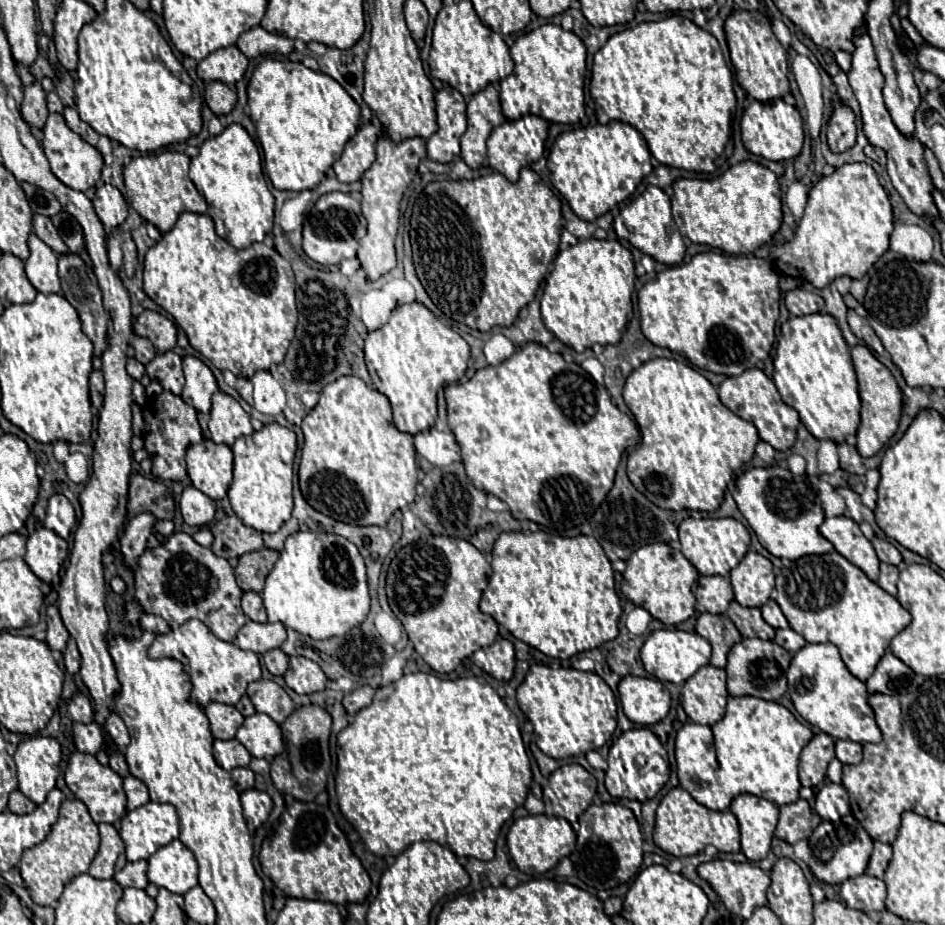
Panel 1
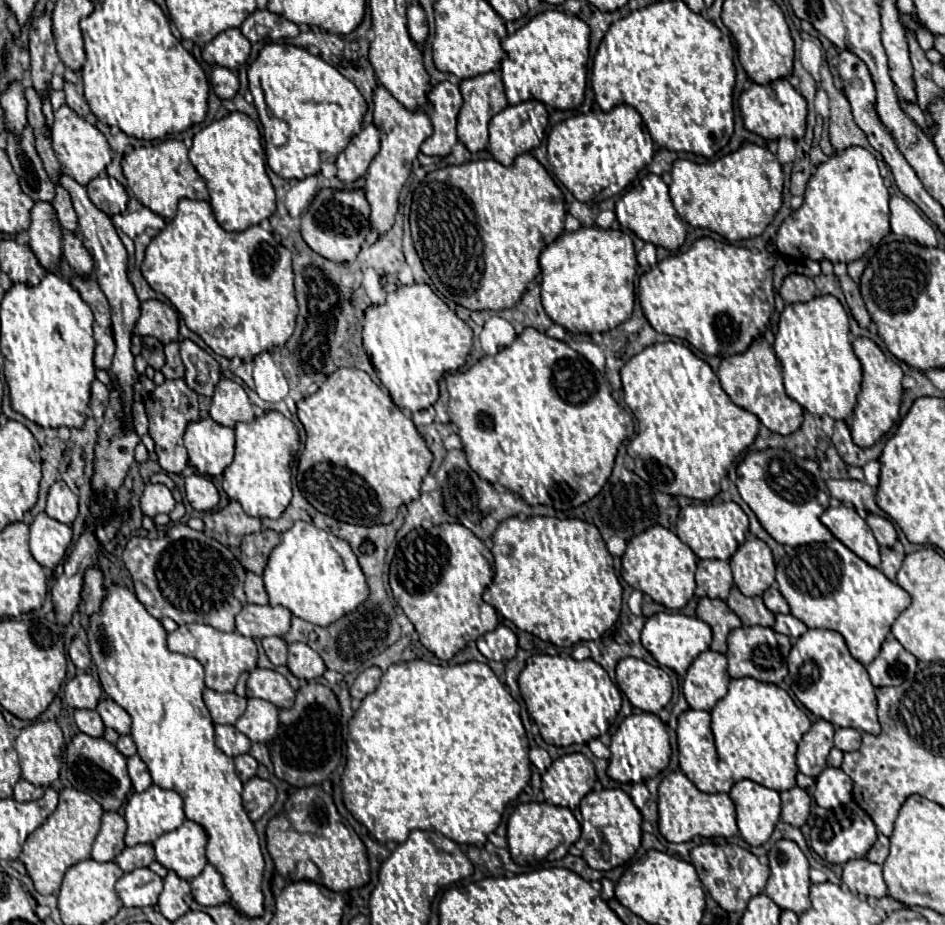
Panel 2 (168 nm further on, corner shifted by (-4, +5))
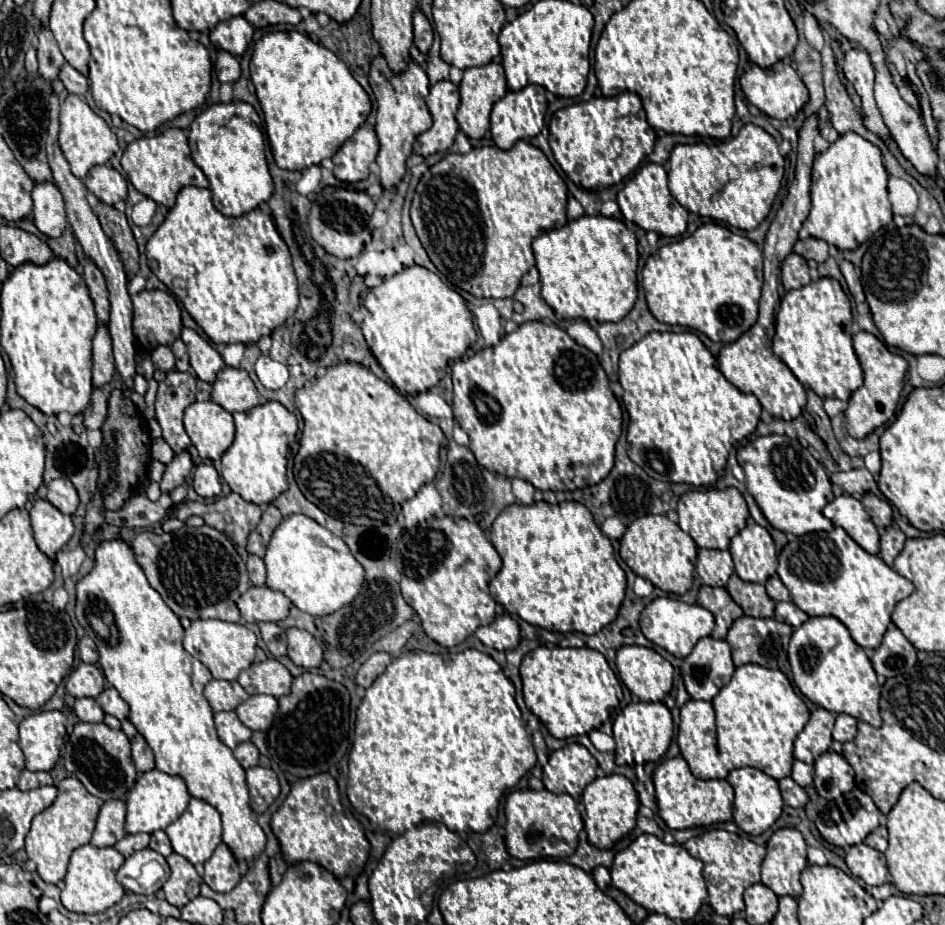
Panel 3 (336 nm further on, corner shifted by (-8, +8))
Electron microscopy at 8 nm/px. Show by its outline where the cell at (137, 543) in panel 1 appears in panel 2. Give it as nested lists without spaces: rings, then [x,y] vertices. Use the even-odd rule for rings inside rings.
[[[147,484],[141,496],[141,512],[143,516],[155,518],[157,514],[171,512],[175,508],[175,500],[167,486],[163,484]]]

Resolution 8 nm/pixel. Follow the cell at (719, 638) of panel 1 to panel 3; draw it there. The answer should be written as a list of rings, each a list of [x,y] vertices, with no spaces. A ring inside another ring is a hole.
[[[701,587],[697,601],[715,617],[715,629],[711,633],[711,637],[715,639],[725,639],[731,623],[743,615],[741,607],[731,599],[727,589],[723,587]]]

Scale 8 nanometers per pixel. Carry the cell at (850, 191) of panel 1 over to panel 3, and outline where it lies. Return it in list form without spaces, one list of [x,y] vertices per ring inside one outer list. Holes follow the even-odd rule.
[[[853,131],[839,135],[827,151],[815,157],[811,211],[799,231],[799,237],[817,237],[837,249],[855,249],[891,221],[893,213],[887,199],[887,171],[883,167],[879,147]]]

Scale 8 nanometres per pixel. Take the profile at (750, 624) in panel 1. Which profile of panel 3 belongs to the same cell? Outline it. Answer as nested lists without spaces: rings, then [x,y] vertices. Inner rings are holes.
[[[735,573],[727,583],[727,591],[733,601],[743,609],[749,617],[773,617],[775,601],[767,595],[761,583],[745,583]]]

